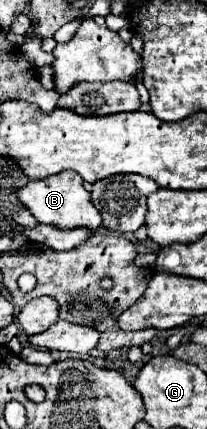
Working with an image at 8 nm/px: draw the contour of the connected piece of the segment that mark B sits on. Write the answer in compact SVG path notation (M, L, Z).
M65 170L51 178L29 182L17 192L17 200L35 216L39 224L51 224L63 230L71 230L71 228L97 230L101 226L101 216L97 208L93 208L89 192L83 188L83 178L73 170Z

